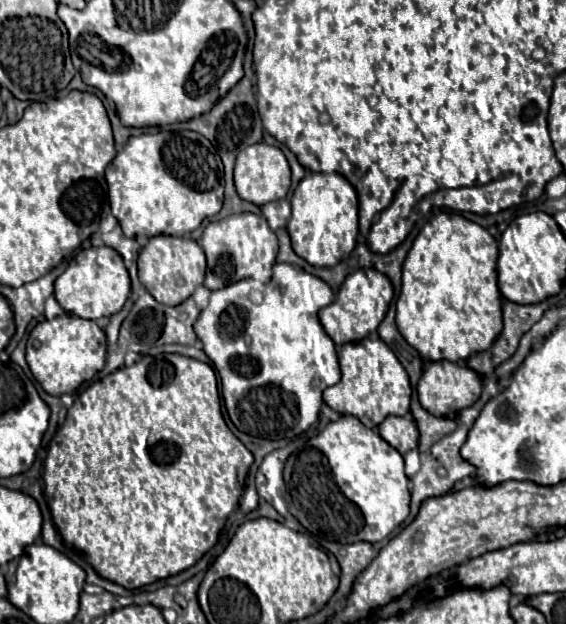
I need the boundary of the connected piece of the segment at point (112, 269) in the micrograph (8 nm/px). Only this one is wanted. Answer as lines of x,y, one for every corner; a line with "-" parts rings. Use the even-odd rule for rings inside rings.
91,246
81,250
67,266
67,270
55,280
55,298
65,312
79,318
97,320
101,316
113,316
121,310
129,296
131,284
123,258
109,246

